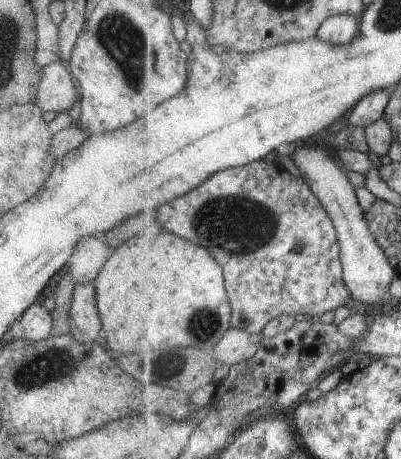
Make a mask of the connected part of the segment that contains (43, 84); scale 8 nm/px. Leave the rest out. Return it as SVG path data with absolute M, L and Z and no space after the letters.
M59 60L50 63L49 65L45 65L41 69L39 76L41 80L37 85L38 89L35 103L42 113L48 111L54 113L65 112L65 110L69 110L73 103L79 98L79 96L77 96L77 88L74 79L71 77L69 70L65 70Z

